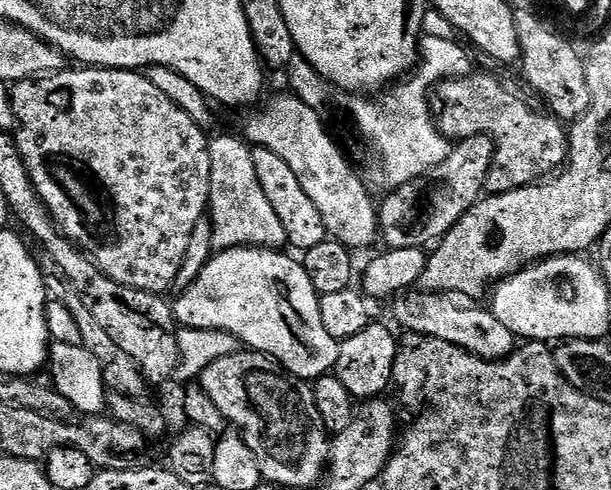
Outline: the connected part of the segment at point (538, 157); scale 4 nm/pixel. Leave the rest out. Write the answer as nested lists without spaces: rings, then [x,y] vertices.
[[[476,70],[467,76],[459,76],[456,80],[442,80],[436,85],[434,96],[440,99],[440,112],[438,108],[434,116],[436,126],[449,142],[459,142],[475,136],[491,136],[496,144],[494,162],[490,166],[486,185],[489,193],[524,188],[527,184],[535,184],[563,169],[568,159],[568,132],[565,125],[547,111],[544,113],[531,108],[510,85],[503,84],[498,77]]]

